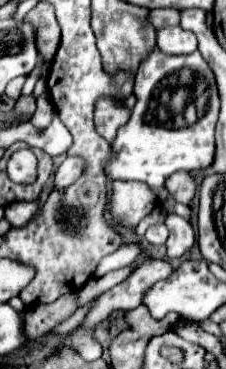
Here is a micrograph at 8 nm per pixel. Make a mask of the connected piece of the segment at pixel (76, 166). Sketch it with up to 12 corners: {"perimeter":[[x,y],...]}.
{"perimeter":[[67,156],[55,172],[65,190],[83,174],[83,158]]}

